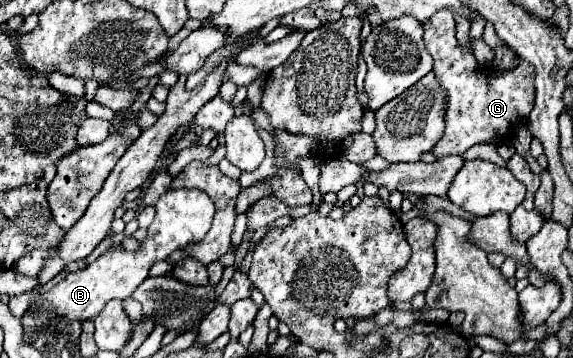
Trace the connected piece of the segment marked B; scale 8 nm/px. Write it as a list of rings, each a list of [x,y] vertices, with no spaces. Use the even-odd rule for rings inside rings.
[[[198,188],[192,190],[168,190],[160,196],[156,202],[156,218],[148,226],[146,238],[140,242],[140,250],[124,250],[124,248],[110,248],[106,250],[98,260],[88,264],[82,270],[70,272],[60,284],[56,284],[52,290],[36,296],[30,302],[30,308],[22,316],[24,326],[24,340],[30,342],[30,336],[38,330],[42,330],[48,324],[48,318],[52,314],[60,314],[64,320],[88,320],[98,316],[108,300],[114,298],[130,298],[132,292],[148,278],[148,272],[154,262],[168,260],[168,256],[178,250],[186,248],[190,244],[200,242],[206,232],[210,230],[214,216],[214,204],[212,200]],[[32,314],[38,314],[40,318],[32,318]]]

